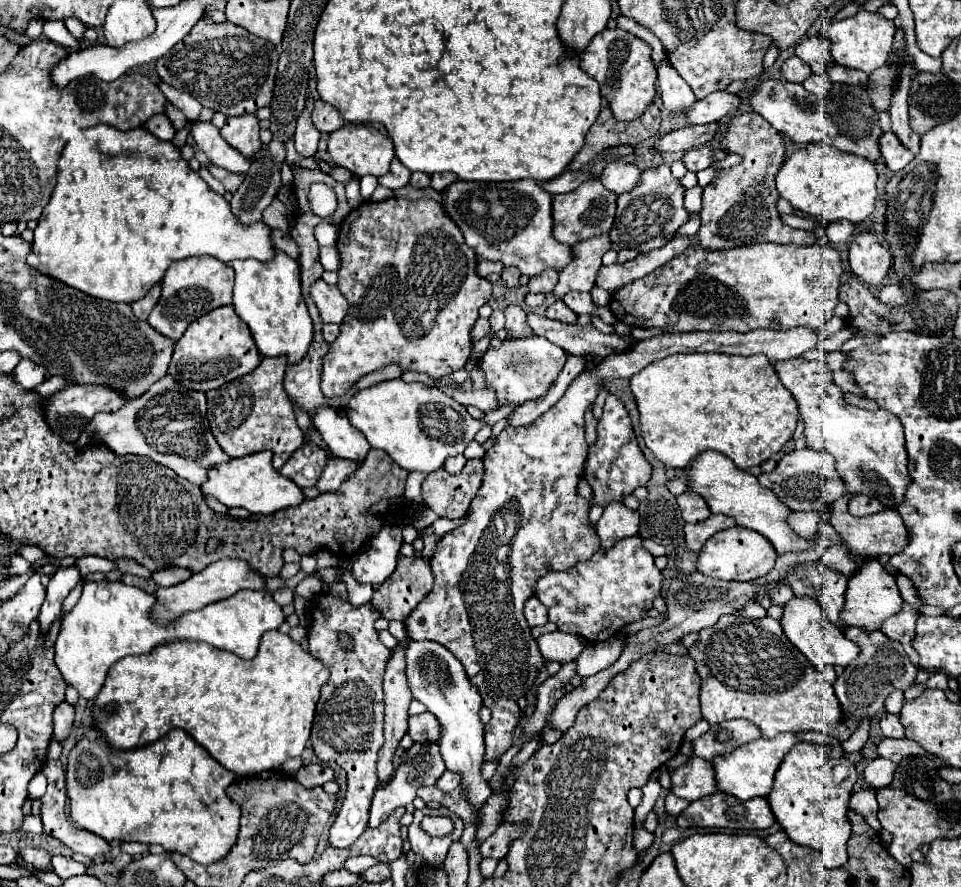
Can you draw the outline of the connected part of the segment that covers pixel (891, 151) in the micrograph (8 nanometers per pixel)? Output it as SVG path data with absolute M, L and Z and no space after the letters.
M892 131L884 133L880 137L878 145L880 145L880 155L882 155L884 163L892 173L904 169L914 159L914 155L910 155L910 151L902 147L902 143L896 139L896 135Z

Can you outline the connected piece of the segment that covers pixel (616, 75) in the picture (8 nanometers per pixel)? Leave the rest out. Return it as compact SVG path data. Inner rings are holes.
M604 29L598 33L584 55L580 57L580 69L598 81L602 99L606 99L614 119L634 121L642 117L646 107L656 97L656 69L652 63L652 47L642 39L622 29Z

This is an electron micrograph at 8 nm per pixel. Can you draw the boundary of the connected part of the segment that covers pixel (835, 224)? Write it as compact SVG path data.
M838 219L838 221L832 221L826 231L828 231L830 243L844 243L844 241L848 241L852 237L854 225L850 221L846 221L846 219Z

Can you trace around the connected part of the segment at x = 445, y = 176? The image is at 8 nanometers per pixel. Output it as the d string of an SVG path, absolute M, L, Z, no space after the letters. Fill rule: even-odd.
M434 173L432 175L432 183L430 187L436 191L444 191L448 185L452 185L454 181L458 181L458 177L454 173Z

